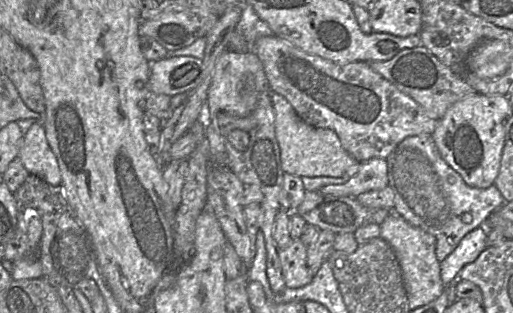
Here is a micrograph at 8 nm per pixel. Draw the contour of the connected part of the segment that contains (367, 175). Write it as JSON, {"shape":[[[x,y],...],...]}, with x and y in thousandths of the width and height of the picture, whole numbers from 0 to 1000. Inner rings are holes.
{"shape":[[[725,505],[704,518],[698,550],[665,591],[635,591],[624,604],[630,623],[696,629],[756,594],[752,508]]]}

